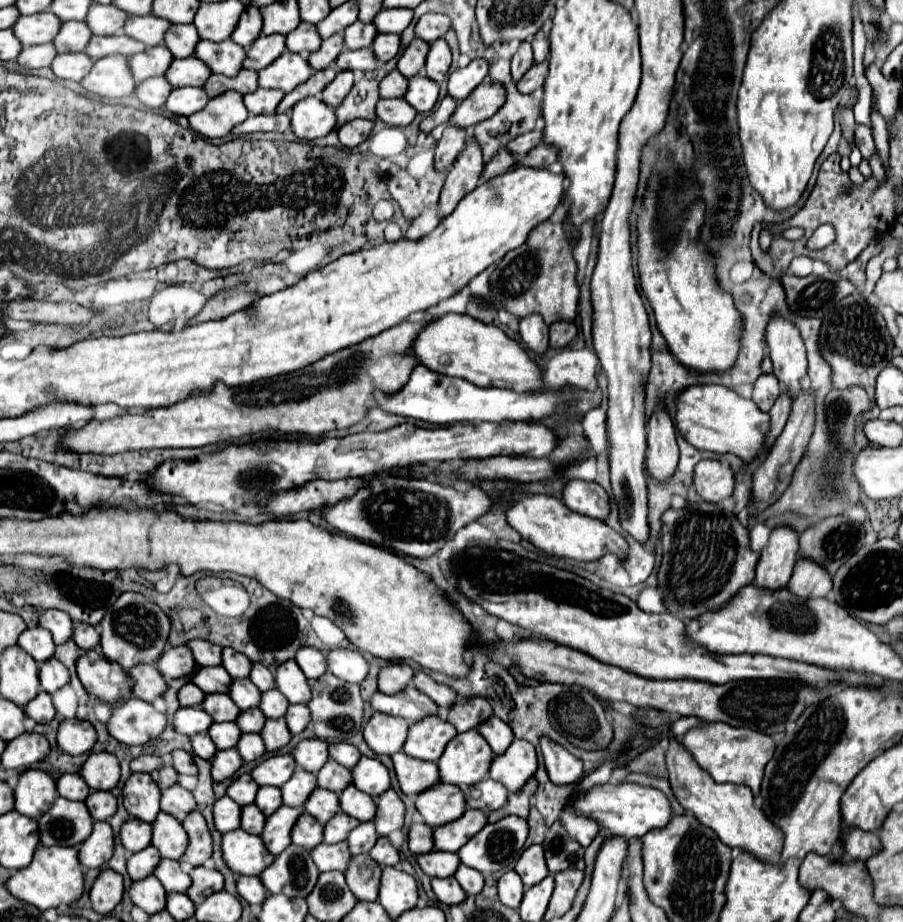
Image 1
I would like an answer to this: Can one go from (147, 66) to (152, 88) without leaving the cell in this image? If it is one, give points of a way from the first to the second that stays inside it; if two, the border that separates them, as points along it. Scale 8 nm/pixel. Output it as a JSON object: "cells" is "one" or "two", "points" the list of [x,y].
{"cells":"two","points":[[138,82],[143,82],[150,78],[165,76]]}

